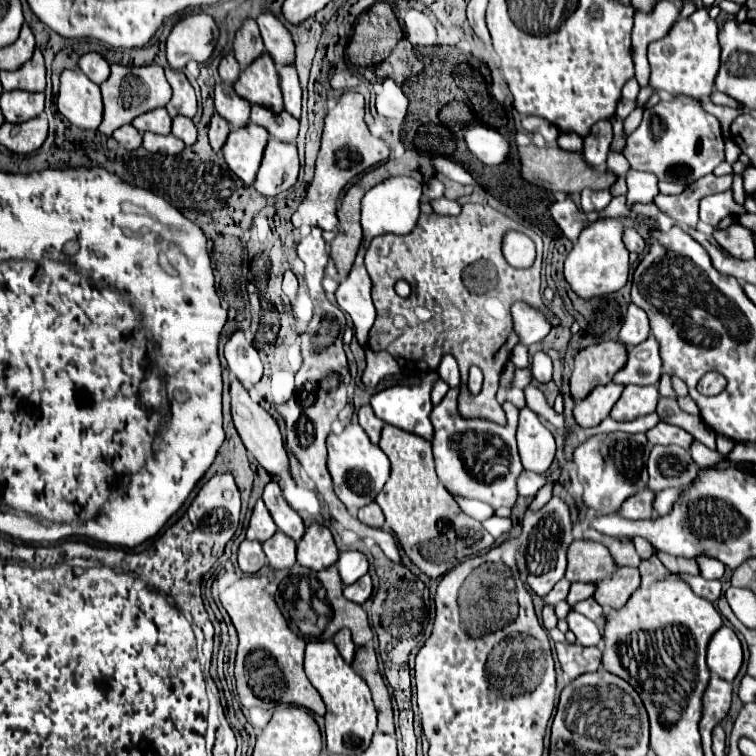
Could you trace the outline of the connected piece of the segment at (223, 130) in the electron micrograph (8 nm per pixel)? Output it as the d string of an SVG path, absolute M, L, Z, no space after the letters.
M215 112L213 118L211 118L211 124L209 124L209 142L211 142L215 152L221 150L221 146L225 144L229 132L231 132L231 126L227 124L227 120Z

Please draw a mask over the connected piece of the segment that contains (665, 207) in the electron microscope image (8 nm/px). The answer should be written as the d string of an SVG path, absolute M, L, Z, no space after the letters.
M733 174L721 176L721 178L699 178L699 182L691 184L683 194L667 196L657 194L655 204L661 208L663 214L673 218L677 224L687 224L695 228L699 221L699 200L709 194L727 192L733 186Z

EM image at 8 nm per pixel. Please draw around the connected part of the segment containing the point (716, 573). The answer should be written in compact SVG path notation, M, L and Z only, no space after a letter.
M699 556L699 558L695 558L695 560L697 560L697 564L699 564L699 570L701 570L701 576L703 576L703 578L713 580L713 578L721 578L721 576L723 576L725 566L723 566L717 558Z

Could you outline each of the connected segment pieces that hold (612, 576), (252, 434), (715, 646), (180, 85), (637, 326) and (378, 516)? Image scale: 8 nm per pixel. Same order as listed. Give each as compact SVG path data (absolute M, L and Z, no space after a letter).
M573 540L569 550L567 550L567 572L565 578L569 582L591 582L597 584L597 592L595 592L595 600L607 610L619 610L623 608L623 604L627 604L627 598L631 598L631 594L640 586L641 577L638 568L617 566L609 554L609 550L599 544L599 542L591 542L591 540Z
M233 378L231 380L231 388L229 388L229 394L231 394L231 414L233 414L233 422L235 422L235 428L237 430L245 430L245 438L243 444L245 448L255 456L255 460L271 474L283 474L283 472L289 472L289 464L287 464L287 450L283 446L283 438L281 438L281 432L279 432L279 426L275 422L275 418L271 414L267 414L257 402L251 400L251 396L247 394L247 390L243 388L243 384Z
M723 626L719 628L707 648L707 666L711 672L727 682L733 682L743 664L743 648L737 634Z
M167 68L167 70L165 70L165 76L167 76L167 82L169 82L171 88L173 88L173 96L171 96L169 104L165 106L167 112L169 112L169 116L183 114L183 116L193 118L195 112L197 112L197 98L195 98L193 86L191 86L189 80L185 78L185 74L179 72L179 70Z
M631 304L627 310L623 328L619 330L619 342L623 346L631 348L631 346L637 346L639 342L643 342L647 336L649 336L647 314L641 308L637 308L635 304Z
M371 502L371 504L363 506L363 508L359 510L359 520L361 520L363 524L367 524L367 526L373 526L373 528L381 528L383 522L385 522L383 512L381 512L381 508L379 508L377 502Z

